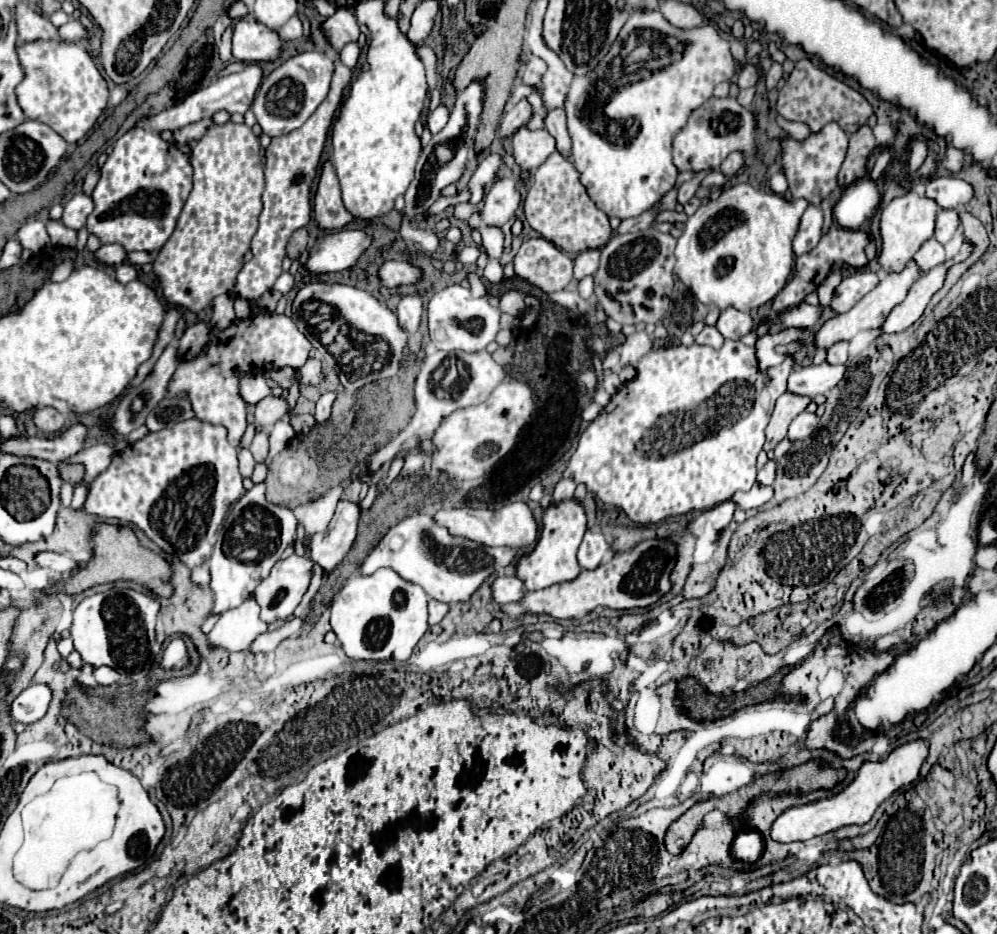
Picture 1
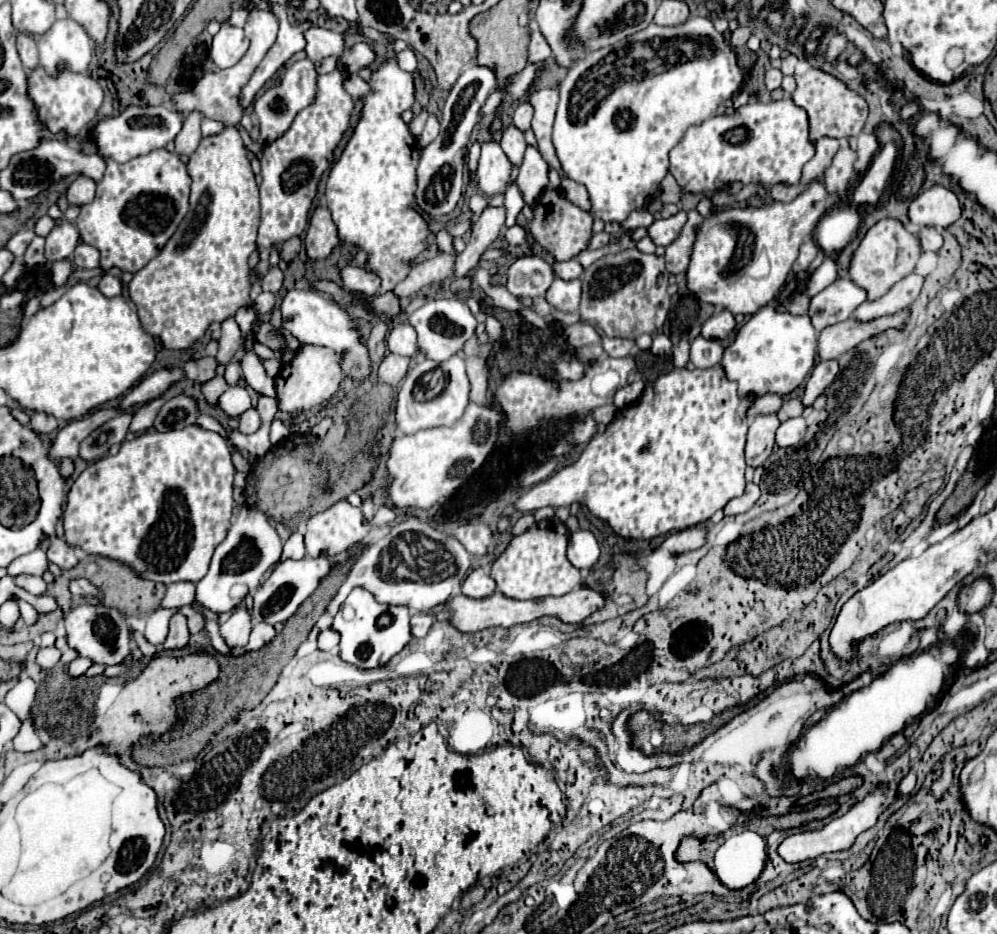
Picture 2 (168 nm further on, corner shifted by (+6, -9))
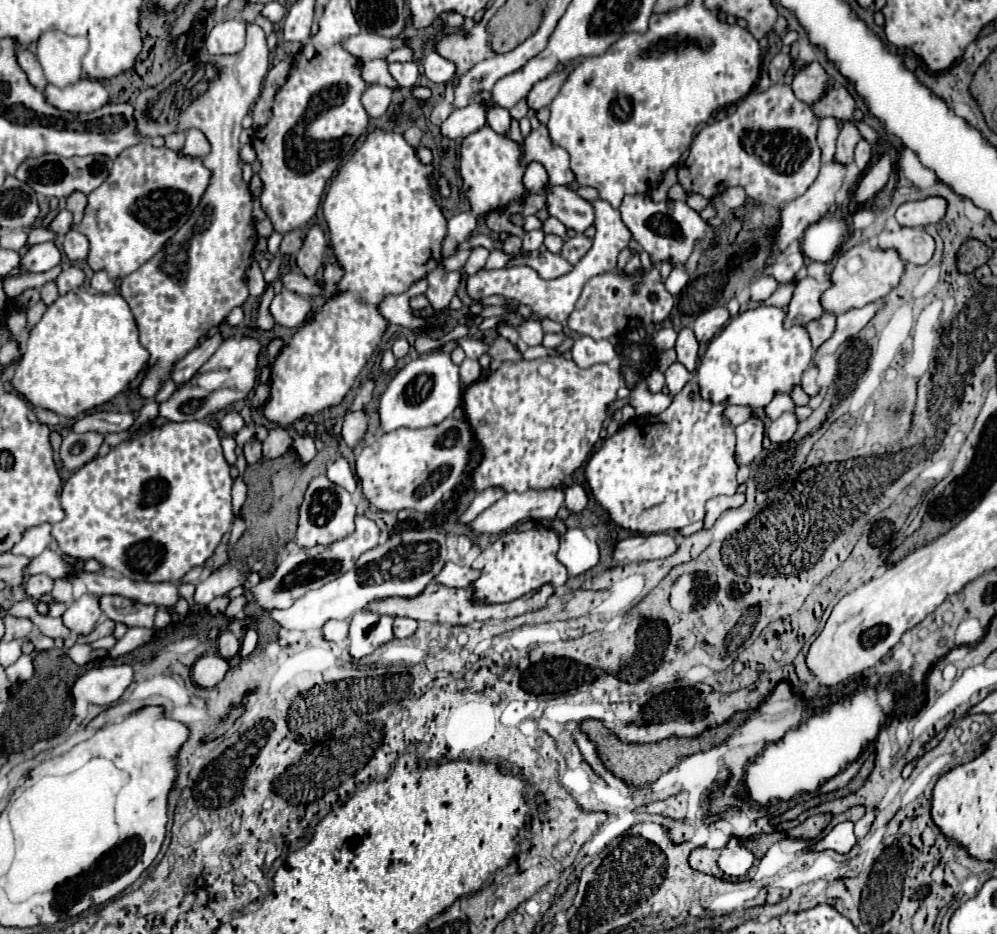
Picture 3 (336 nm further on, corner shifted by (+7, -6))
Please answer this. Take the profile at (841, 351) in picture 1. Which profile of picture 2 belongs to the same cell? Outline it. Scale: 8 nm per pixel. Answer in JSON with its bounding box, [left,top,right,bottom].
[801,361,839,407]

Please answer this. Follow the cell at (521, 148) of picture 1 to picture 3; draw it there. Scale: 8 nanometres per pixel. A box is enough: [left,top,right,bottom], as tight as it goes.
[476,90,512,134]

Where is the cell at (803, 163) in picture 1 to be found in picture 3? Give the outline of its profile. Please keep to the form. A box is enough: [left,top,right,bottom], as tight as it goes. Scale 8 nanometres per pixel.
[818,118,838,162]

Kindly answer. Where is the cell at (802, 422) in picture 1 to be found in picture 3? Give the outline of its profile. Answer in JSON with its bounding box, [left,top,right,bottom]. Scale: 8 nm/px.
[766,412,798,442]

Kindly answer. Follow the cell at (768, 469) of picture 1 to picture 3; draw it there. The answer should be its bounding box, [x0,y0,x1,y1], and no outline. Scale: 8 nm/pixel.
[704,494,744,528]

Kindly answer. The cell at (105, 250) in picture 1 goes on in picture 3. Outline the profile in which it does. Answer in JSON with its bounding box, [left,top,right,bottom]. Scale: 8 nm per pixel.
[62,228,88,262]

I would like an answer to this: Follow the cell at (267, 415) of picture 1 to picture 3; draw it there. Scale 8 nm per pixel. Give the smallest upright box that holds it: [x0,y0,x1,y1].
[220,412,244,436]

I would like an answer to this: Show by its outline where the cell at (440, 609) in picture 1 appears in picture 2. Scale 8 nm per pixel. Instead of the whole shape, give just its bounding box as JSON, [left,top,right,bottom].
[411,613,435,637]

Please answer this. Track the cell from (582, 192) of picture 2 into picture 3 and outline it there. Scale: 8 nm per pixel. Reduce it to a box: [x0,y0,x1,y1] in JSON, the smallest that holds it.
[466,200,632,322]

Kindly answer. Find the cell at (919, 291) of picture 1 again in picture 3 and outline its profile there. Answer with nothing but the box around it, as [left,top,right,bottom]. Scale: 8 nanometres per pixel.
[806,314,836,348]

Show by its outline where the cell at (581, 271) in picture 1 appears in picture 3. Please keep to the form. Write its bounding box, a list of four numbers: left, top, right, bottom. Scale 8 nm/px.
[526,250,572,280]

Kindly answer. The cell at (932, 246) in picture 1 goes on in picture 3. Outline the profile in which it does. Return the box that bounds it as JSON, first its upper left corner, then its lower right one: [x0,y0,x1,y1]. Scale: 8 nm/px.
[814,304,876,364]

